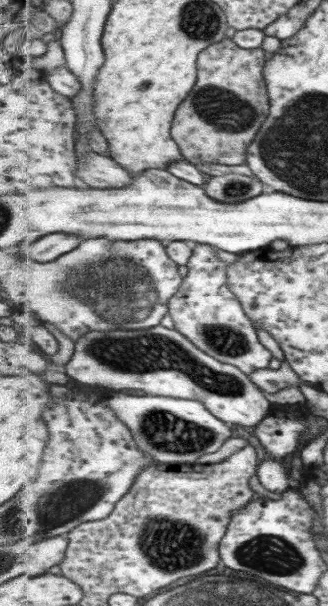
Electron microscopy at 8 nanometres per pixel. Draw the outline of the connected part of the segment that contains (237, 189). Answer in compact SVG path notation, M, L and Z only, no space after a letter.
M228 175L208 176L206 193L222 203L242 203L262 195L262 181L256 176Z

